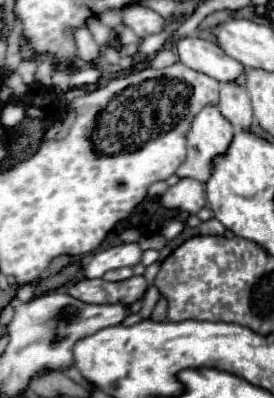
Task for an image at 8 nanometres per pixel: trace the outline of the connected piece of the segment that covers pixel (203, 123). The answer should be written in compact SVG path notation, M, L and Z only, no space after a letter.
M205 106L191 124L187 134L187 160L175 174L179 178L193 178L205 184L209 174L213 174L213 158L217 154L225 154L233 134L235 128L231 122L215 106Z

